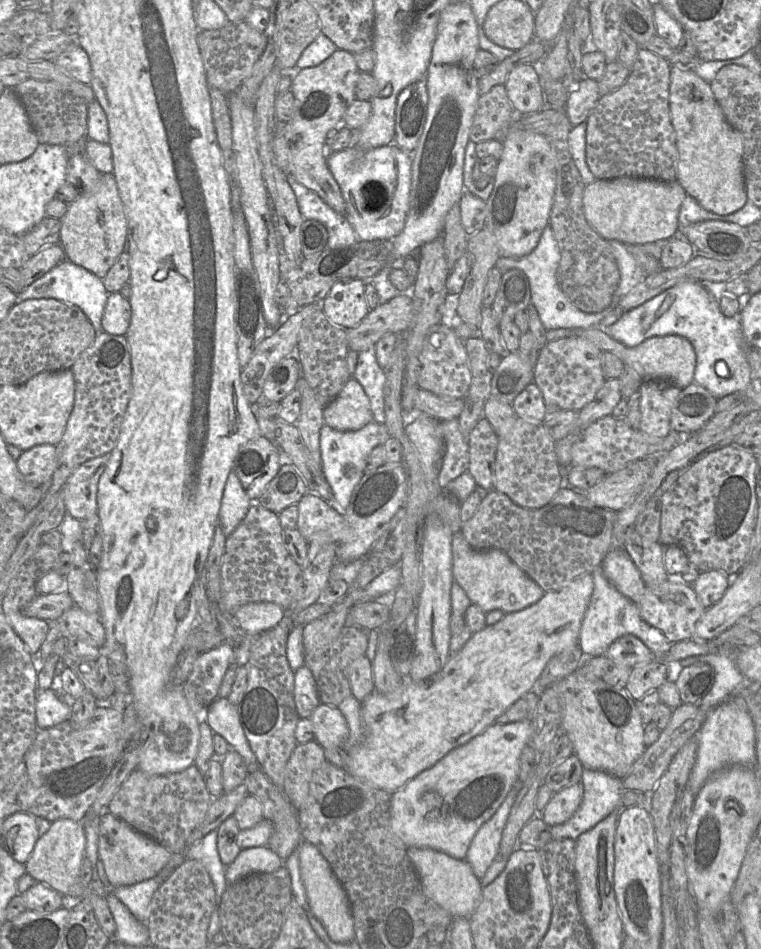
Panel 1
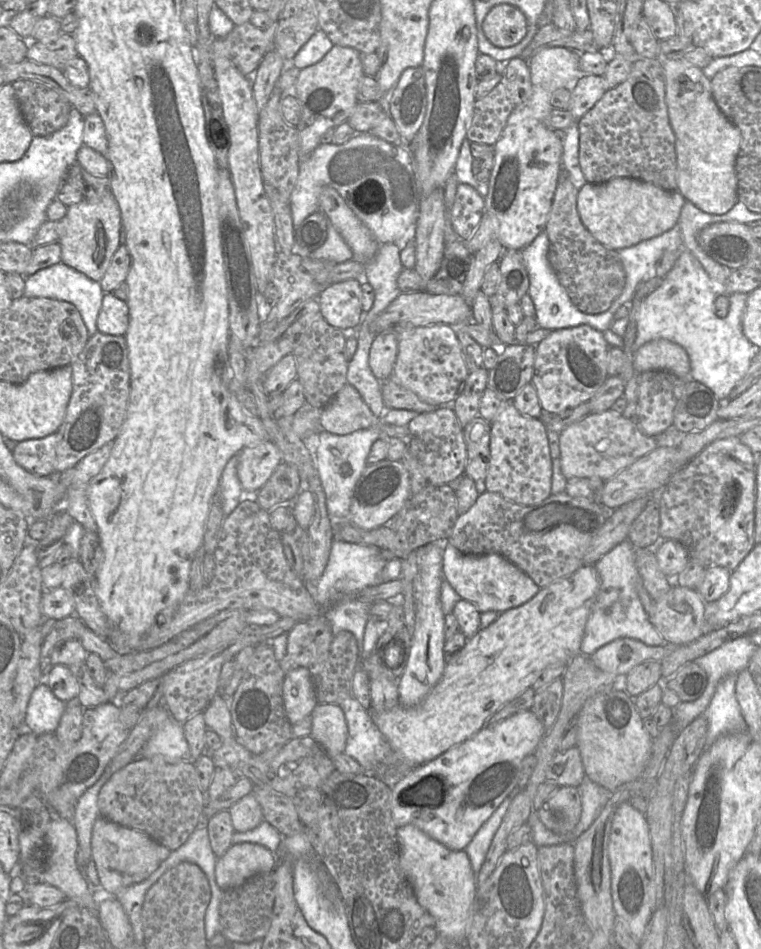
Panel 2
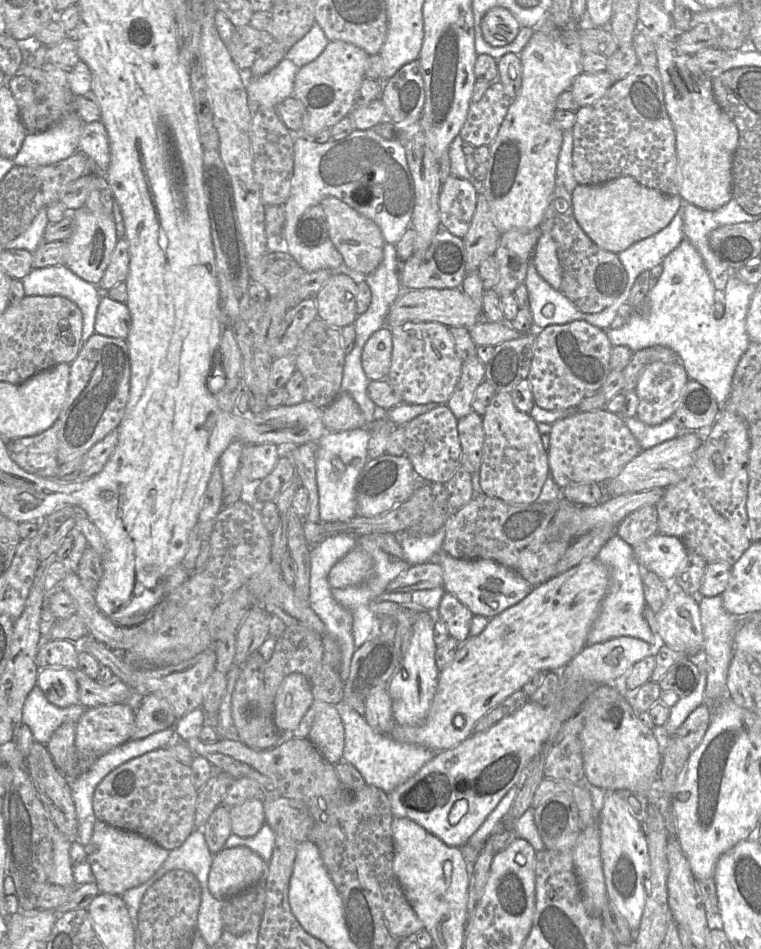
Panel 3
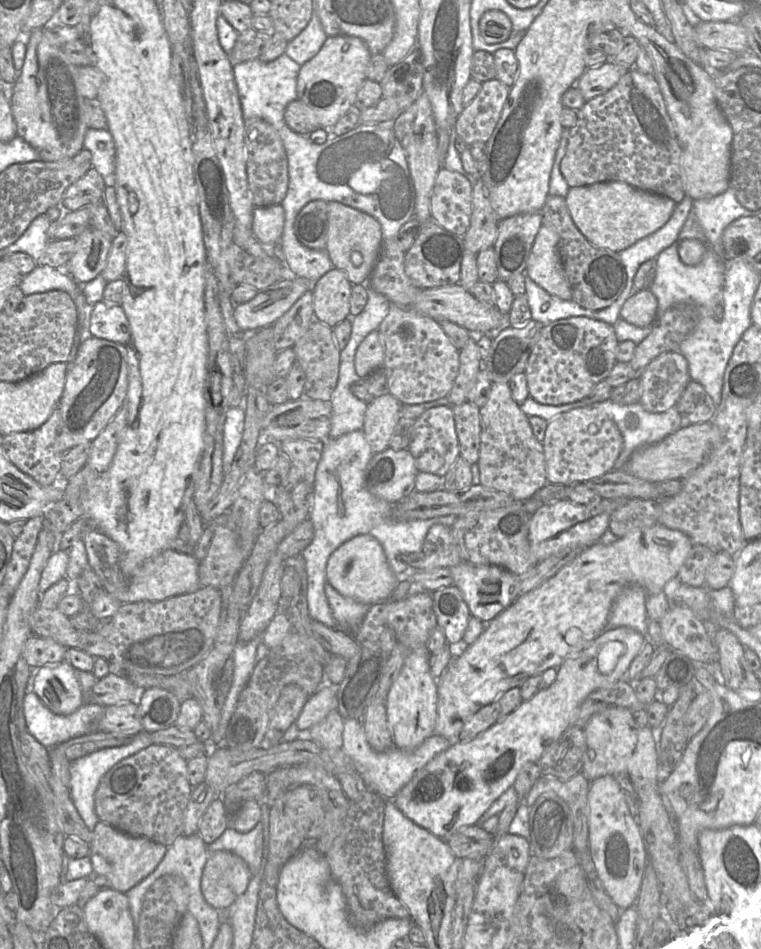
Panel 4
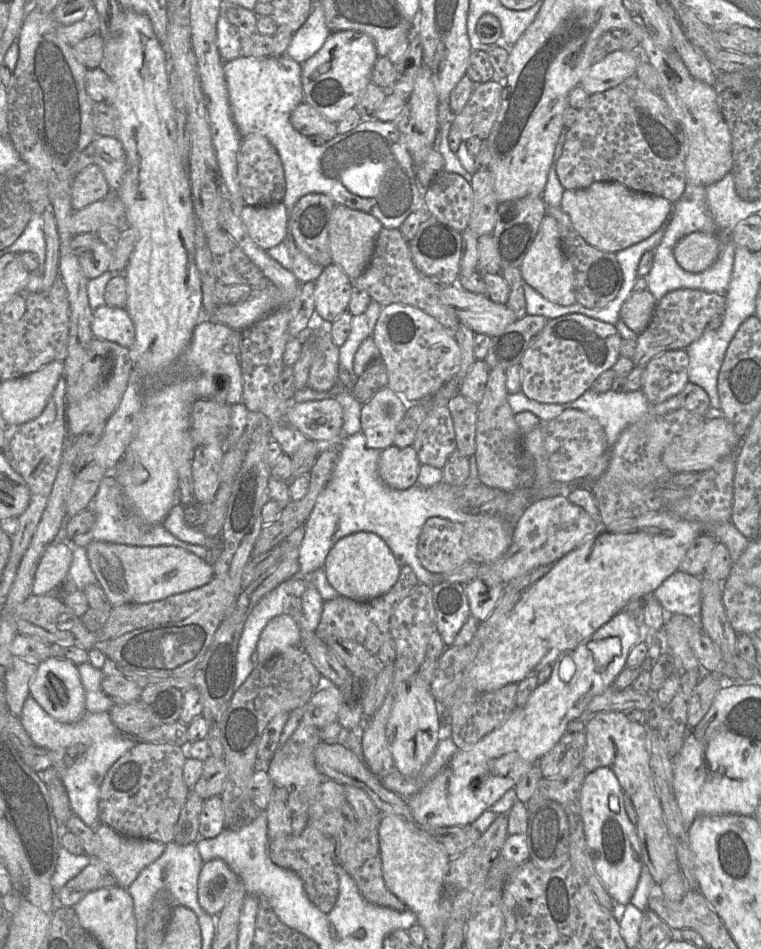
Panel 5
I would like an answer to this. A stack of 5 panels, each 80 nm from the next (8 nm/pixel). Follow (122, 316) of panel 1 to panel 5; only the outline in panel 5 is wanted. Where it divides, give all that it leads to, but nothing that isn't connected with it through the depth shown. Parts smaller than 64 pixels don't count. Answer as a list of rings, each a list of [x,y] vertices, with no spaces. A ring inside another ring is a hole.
[[[103,305],[93,311],[91,330],[97,339],[114,342],[130,349],[135,341],[135,327],[126,309]]]

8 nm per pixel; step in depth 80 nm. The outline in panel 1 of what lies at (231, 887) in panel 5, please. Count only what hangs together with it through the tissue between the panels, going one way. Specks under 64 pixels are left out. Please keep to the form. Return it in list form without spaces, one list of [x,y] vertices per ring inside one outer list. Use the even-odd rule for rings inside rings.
[[[267,846],[242,849],[236,859],[226,866],[225,877],[229,884],[250,874],[270,873],[283,866],[283,860]]]

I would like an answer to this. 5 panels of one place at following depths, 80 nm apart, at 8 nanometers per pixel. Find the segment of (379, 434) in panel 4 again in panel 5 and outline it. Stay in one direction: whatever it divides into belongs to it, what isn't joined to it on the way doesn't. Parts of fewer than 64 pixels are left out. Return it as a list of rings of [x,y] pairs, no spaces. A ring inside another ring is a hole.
[[[385,387],[362,405],[360,432],[369,447],[382,451],[393,445],[408,404],[402,396]]]

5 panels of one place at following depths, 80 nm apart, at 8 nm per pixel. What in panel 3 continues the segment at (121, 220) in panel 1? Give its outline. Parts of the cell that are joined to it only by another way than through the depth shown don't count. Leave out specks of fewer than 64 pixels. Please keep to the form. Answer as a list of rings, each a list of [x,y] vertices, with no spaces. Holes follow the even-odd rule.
[[[85,206],[71,212],[74,218],[74,230],[67,239],[67,257],[65,265],[79,278],[98,285],[107,268],[118,237],[112,214],[93,213]]]

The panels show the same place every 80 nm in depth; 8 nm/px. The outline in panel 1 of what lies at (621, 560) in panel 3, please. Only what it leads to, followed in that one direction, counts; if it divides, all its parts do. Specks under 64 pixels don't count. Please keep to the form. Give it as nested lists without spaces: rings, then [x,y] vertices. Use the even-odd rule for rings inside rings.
[[[602,566],[592,573],[594,590],[584,615],[579,636],[579,645],[586,657],[605,656],[609,646],[618,638],[632,634],[656,655],[663,657],[671,648],[672,642],[658,628],[648,624],[640,615],[638,605],[623,595],[606,578]]]

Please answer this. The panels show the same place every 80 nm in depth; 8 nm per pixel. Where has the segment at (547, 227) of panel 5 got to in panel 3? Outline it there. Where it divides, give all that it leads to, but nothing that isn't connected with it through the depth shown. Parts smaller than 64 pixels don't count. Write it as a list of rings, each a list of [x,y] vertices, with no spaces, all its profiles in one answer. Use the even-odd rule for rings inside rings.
[[[541,233],[532,254],[532,261],[539,275],[554,289],[561,291],[562,268],[557,245],[548,233]]]

